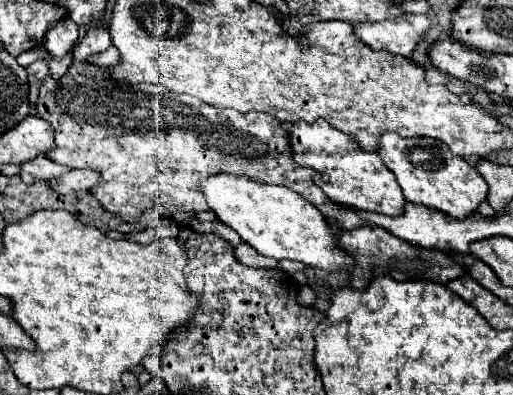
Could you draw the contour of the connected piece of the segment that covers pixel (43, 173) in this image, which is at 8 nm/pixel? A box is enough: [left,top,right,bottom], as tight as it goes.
[21,156,71,184]

